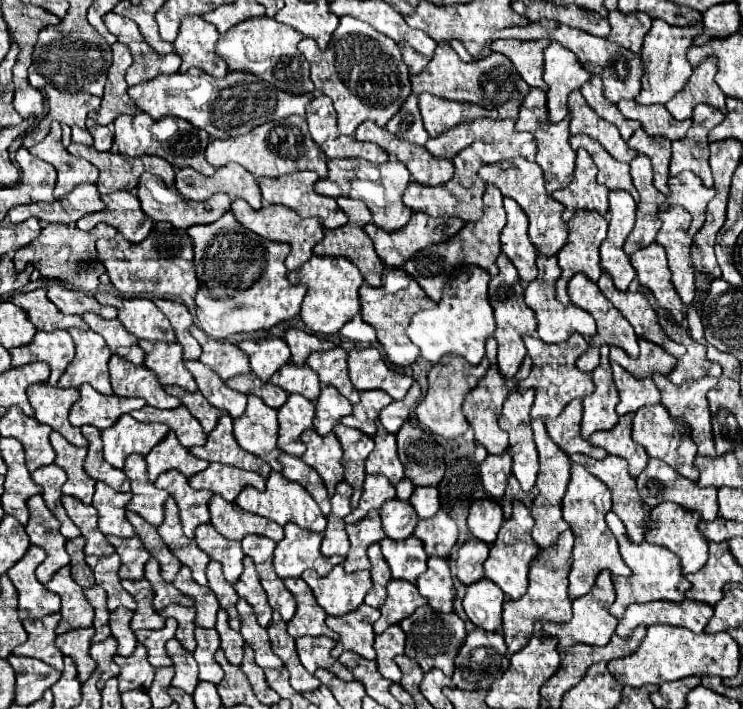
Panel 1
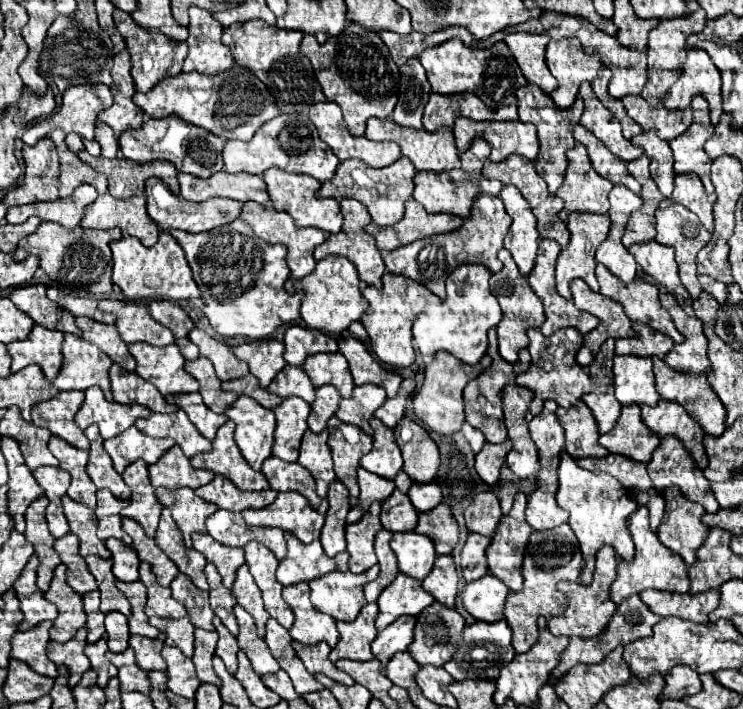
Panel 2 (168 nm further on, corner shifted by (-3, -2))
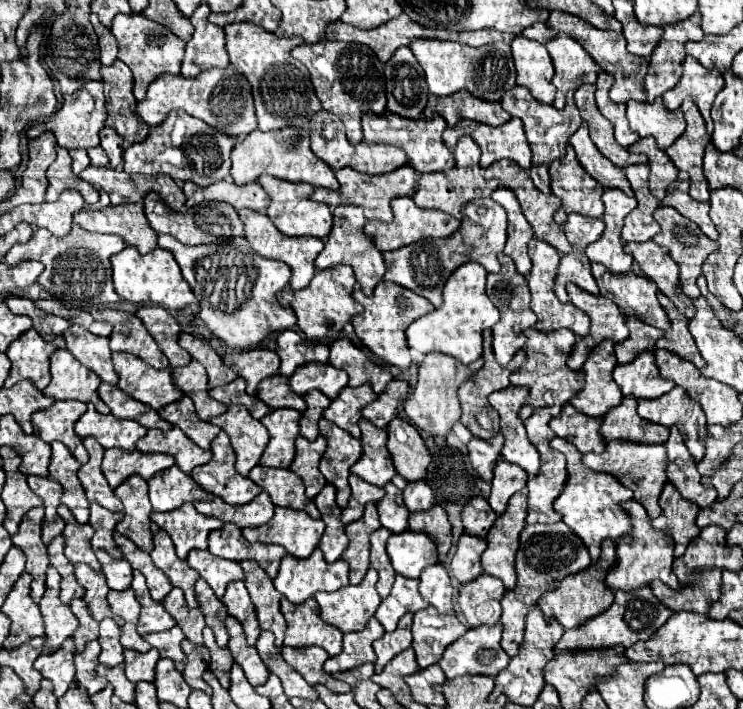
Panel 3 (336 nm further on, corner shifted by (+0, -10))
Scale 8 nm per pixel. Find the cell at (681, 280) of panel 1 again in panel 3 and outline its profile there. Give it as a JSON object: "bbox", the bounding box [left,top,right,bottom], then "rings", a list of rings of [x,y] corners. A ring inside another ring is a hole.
{"bbox":[652,206,718,298],"rings":[[[662,206],[654,212],[654,218],[656,222],[660,224],[660,234],[656,234],[652,240],[658,244],[658,246],[664,246],[668,248],[670,256],[674,258],[674,262],[678,262],[678,268],[680,268],[680,286],[686,294],[690,294],[690,298],[698,298],[700,296],[700,290],[696,286],[696,278],[702,274],[702,262],[706,260],[706,256],[714,250],[718,250],[718,242],[710,240],[694,222],[690,222],[688,218],[684,218],[680,212],[676,212],[674,208],[668,208],[668,206]]]}

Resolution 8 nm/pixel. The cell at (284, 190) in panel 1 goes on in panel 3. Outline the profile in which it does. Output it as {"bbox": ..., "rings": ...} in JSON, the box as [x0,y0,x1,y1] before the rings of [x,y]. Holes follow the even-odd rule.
{"bbox":[258,176,332,238],"rings":[[[260,176],[258,182],[270,196],[270,206],[268,206],[268,218],[274,222],[274,226],[288,236],[316,236],[316,238],[326,238],[332,230],[332,212],[326,204],[318,204],[310,200],[310,194],[314,188],[310,184],[294,184],[286,182],[274,176]]]}

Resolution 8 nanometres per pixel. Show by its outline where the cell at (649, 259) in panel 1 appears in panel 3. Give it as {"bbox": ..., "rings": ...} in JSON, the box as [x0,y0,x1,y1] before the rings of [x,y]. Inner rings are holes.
{"bbox":[624,240,694,316],"rings":[[[652,240],[648,242],[630,242],[624,246],[624,250],[638,262],[640,270],[658,284],[658,288],[676,304],[676,308],[686,316],[694,316],[692,300],[680,290],[678,284],[678,266],[676,262],[666,254],[666,250]]]}

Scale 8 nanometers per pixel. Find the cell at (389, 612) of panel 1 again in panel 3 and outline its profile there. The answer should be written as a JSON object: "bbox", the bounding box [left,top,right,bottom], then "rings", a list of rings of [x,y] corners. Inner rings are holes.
{"bbox":[374,574,428,632],"rings":[[[398,574],[392,586],[392,592],[388,594],[388,598],[382,600],[374,616],[380,620],[386,632],[392,632],[404,614],[408,612],[416,614],[418,610],[424,610],[426,606],[428,602],[418,592],[418,580]]]}

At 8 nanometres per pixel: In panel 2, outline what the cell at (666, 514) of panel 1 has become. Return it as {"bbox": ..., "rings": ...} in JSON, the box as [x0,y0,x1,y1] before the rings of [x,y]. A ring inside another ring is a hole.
{"bbox":[657,486,709,566],"rings":[[[669,486],[665,490],[665,498],[665,518],[657,528],[657,536],[667,548],[681,554],[687,566],[691,566],[695,562],[697,546],[705,542],[705,534],[709,532],[709,526],[701,522],[701,514],[705,514],[705,510],[687,500],[677,486]]]}

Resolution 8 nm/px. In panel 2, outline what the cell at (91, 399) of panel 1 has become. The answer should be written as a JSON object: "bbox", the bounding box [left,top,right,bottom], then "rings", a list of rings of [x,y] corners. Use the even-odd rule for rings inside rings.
{"bbox":[75,386,151,438],"rings":[[[93,386],[85,390],[85,402],[75,416],[75,424],[85,430],[89,424],[97,424],[101,436],[115,438],[135,424],[137,418],[149,418],[151,410],[137,404],[107,402],[101,388]]]}

